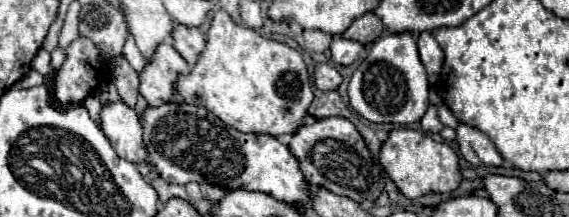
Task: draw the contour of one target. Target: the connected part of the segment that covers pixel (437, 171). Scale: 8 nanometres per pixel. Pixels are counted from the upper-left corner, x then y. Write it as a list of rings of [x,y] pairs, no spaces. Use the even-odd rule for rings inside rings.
[[[412,128],[390,130],[386,142],[378,152],[378,160],[406,198],[420,198],[428,192],[452,192],[462,180],[456,152],[448,144],[436,142],[428,134],[416,132]]]

